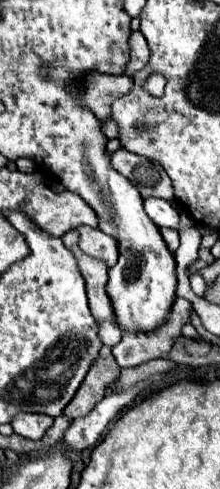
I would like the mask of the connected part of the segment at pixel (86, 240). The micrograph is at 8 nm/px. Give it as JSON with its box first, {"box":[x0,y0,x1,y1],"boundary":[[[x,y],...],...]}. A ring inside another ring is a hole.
{"box":[79,225,119,267],"boundary":[[[81,225],[79,229],[79,247],[89,253],[91,257],[103,259],[109,267],[113,267],[117,263],[119,257],[119,243],[117,239],[113,239],[111,235],[105,235],[101,229],[91,229]]]}

